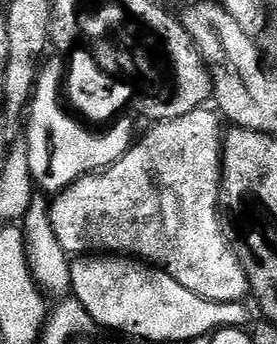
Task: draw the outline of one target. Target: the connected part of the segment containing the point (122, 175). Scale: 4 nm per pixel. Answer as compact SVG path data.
M203 107L196 111L188 111L188 115L180 115L176 119L151 124L149 128L150 130L143 137L141 134L131 144L130 150L115 165L109 165L106 169L81 177L80 180L74 181L68 188L57 194L53 198L48 227L54 231L60 247L69 255L125 255L147 265L153 265L155 269L164 270L168 275L172 275L172 279L176 279L176 283L180 283L180 287L188 287L188 291L192 291L197 297L204 298L205 301L218 303L246 301L250 293L250 280L224 232L218 207L218 191L222 188L223 118L213 108Z

